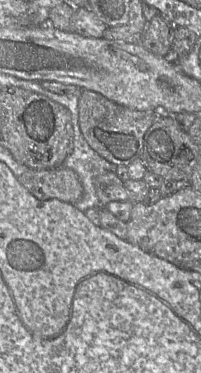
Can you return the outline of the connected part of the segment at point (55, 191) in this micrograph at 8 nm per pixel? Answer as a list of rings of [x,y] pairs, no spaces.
[[[65,166],[29,169],[18,176],[18,180],[40,200],[56,198],[74,204],[83,196],[83,186],[77,174]]]

